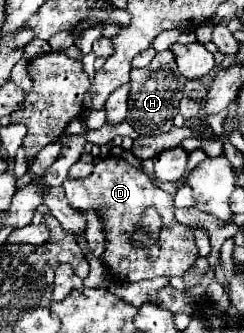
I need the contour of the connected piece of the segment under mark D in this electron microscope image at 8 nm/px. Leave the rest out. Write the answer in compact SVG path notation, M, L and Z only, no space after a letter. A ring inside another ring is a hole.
M105 158L95 164L91 176L83 180L65 180L63 182L65 196L69 204L79 210L97 210L105 218L105 234L107 244L103 252L103 264L109 268L109 274L117 282L139 282L157 276L181 276L199 256L191 228L179 224L173 216L173 196L153 186L145 172L137 170L123 158ZM153 206L163 218L163 230L159 232L157 244L149 248L137 248L131 242L131 236L139 228L139 218L145 208Z

